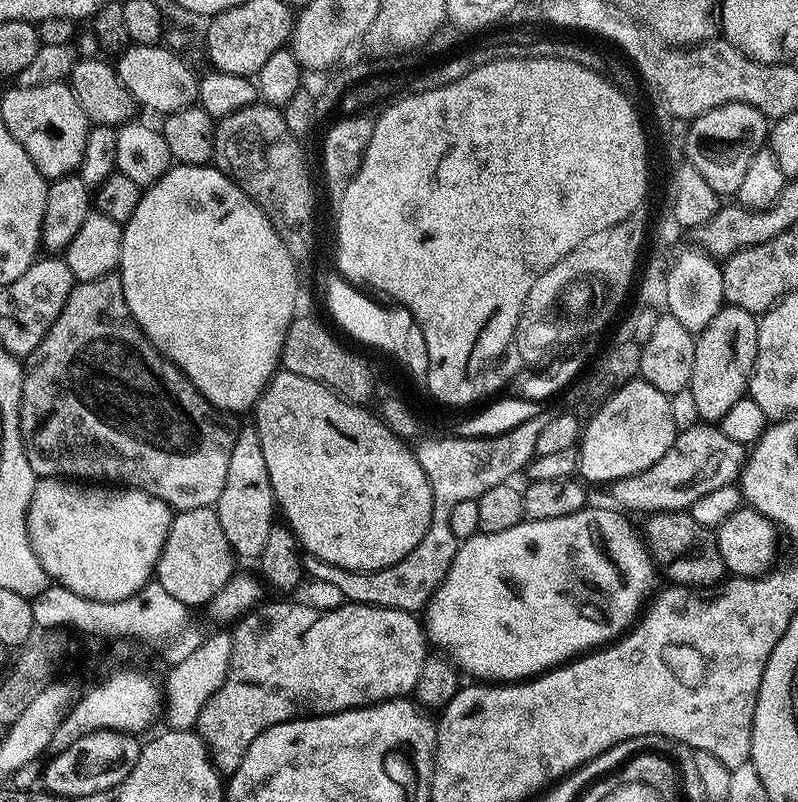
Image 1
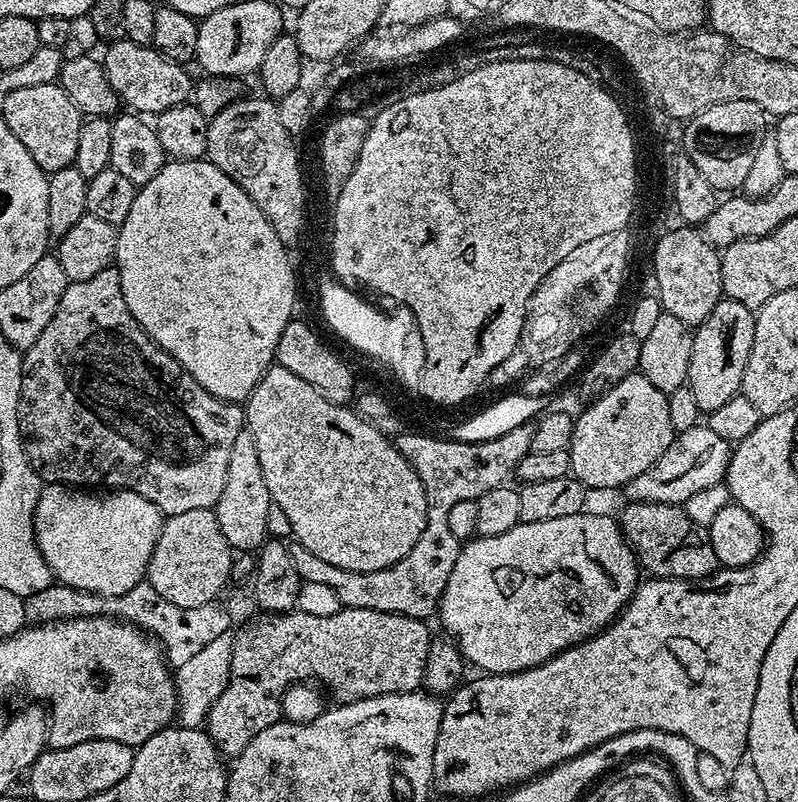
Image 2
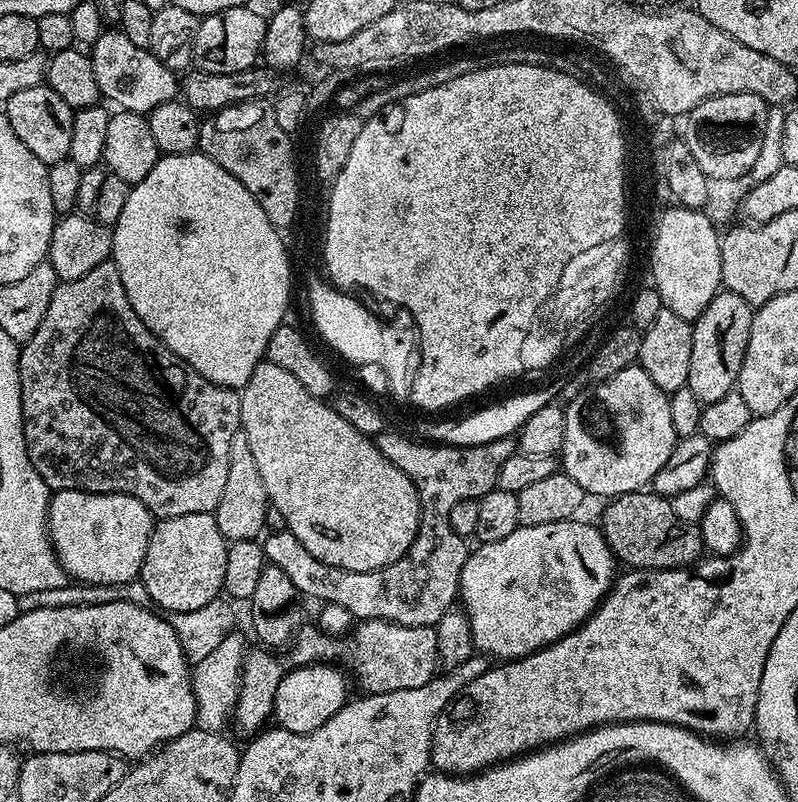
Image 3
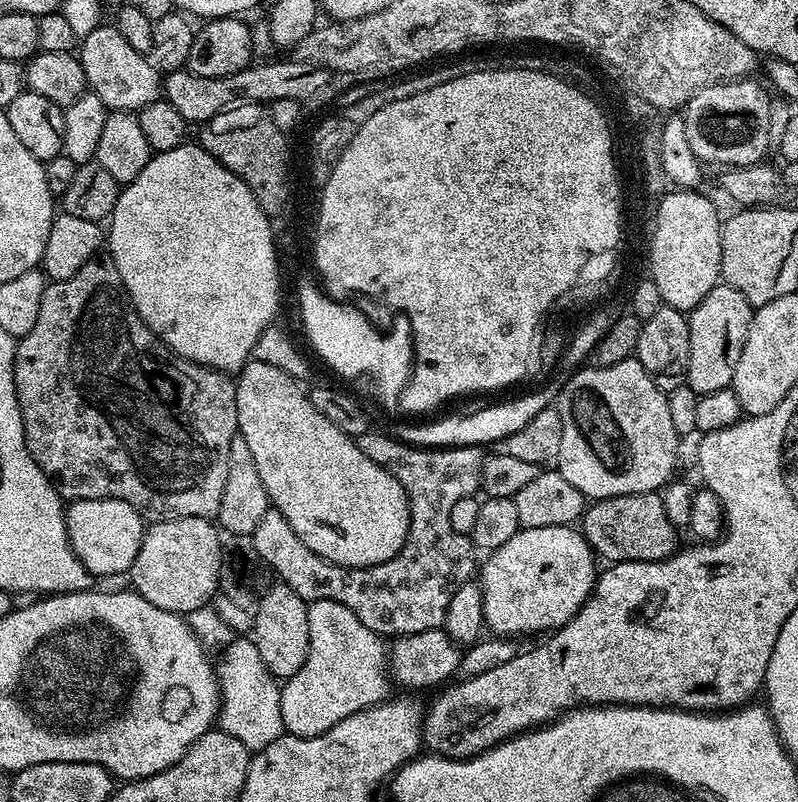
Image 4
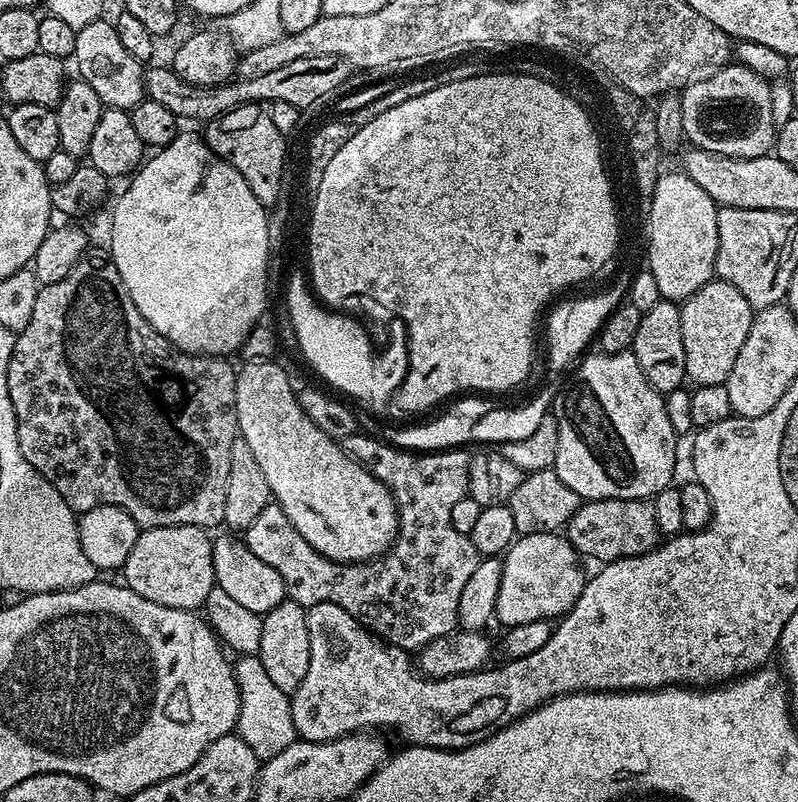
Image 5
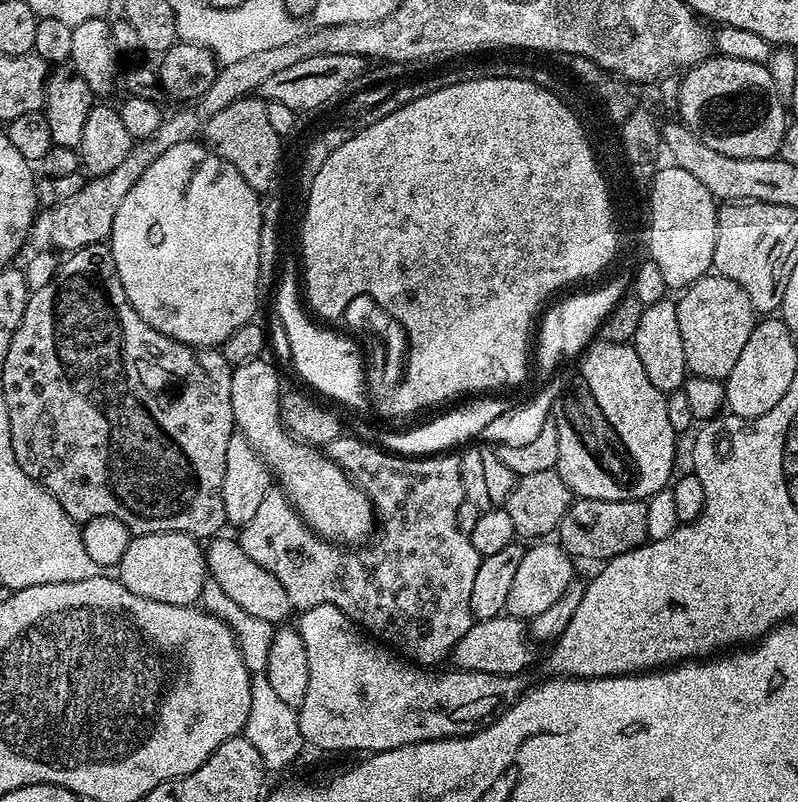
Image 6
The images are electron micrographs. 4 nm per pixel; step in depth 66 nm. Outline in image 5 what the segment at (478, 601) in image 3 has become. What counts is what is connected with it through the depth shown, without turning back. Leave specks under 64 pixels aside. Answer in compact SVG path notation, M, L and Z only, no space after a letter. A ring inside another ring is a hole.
M547 532L546 534L530 534L521 536L512 541L512 547L503 553L502 582L496 599L495 619L501 620L504 626L513 628L539 620L555 621L563 617L578 602L586 583L586 572L580 569L581 553L574 550L568 541L567 535L560 532Z

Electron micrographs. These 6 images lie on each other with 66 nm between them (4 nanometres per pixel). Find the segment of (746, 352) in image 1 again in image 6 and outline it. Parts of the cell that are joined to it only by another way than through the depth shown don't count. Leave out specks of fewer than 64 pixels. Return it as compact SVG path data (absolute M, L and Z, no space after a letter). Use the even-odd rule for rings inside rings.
M709 274L679 293L676 309L689 373L702 378L727 380L746 346L746 338L750 338L758 323L750 298L746 298L746 290L742 290L738 282L730 282L730 278Z

